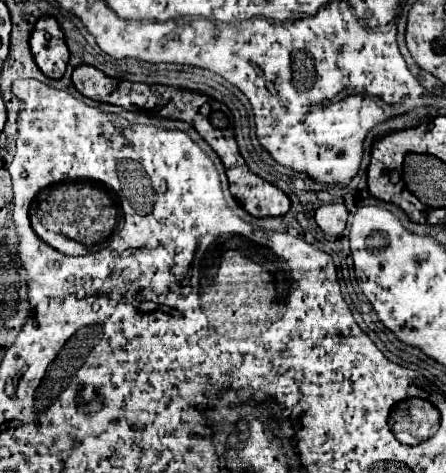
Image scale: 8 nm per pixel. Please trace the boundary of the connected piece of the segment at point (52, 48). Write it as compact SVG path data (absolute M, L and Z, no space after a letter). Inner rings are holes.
M53 17L39 19L29 43L37 67L47 77L61 79L69 63L69 49L65 45L65 37L57 21Z

